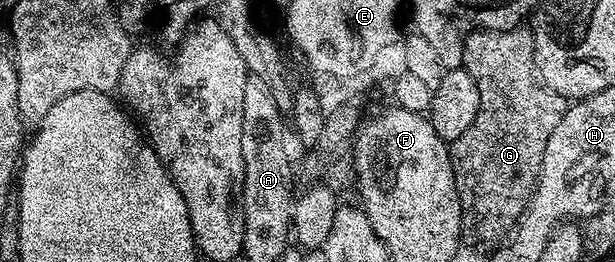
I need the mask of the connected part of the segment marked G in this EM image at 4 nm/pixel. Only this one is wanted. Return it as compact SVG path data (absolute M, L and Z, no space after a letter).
M518 26L516 28L474 30L465 38L463 58L461 59L465 71L471 74L471 78L475 78L475 86L479 86L479 114L475 114L475 122L471 122L471 126L467 126L467 130L463 130L463 134L459 134L459 138L452 141L453 177L455 178L455 186L461 203L461 215L467 221L468 231L470 228L479 239L493 240L492 242L504 240L505 233L515 226L515 222L523 214L523 210L533 193L533 187L536 186L539 178L539 170L543 162L543 150L547 150L547 138L551 138L551 133L555 131L555 126L559 125L559 120L563 118L567 109L565 97L558 94L558 92L552 92L550 88L546 88L541 83L537 75L537 66L533 62L533 34L532 31L525 29L524 32L523 29L524 27Z

